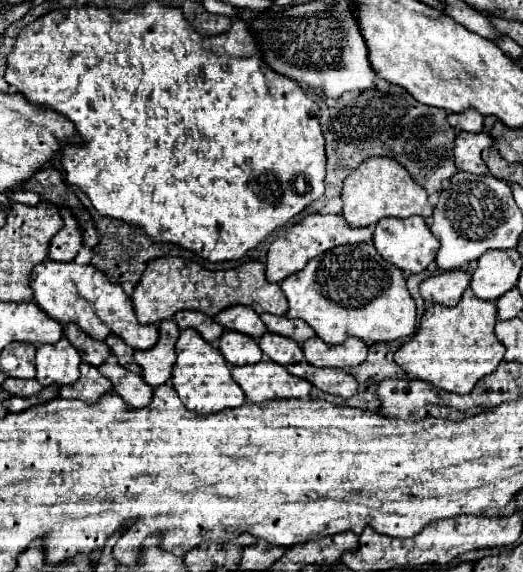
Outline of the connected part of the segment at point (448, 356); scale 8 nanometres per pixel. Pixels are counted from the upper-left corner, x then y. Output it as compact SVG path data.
M468 288L454 308L432 304L424 312L416 334L396 350L394 362L414 378L430 382L440 390L468 394L476 382L492 374L504 358L506 348L494 334L496 320L496 304L478 300Z

